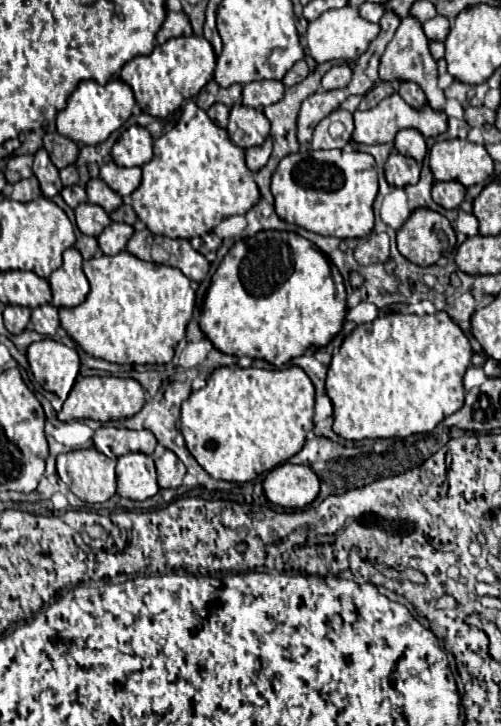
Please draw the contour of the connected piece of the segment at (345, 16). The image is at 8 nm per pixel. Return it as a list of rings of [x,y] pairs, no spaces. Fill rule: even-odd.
[[[343,6],[343,8],[335,8],[335,10],[327,10],[323,16],[319,16],[317,20],[309,22],[307,28],[307,48],[309,54],[315,62],[327,62],[327,60],[337,60],[337,58],[351,58],[357,60],[357,56],[361,56],[369,42],[379,34],[379,26],[361,18],[359,12],[351,6]]]

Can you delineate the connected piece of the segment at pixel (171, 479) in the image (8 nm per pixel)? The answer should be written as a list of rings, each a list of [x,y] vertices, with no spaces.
[[[165,450],[163,456],[159,456],[155,460],[155,466],[157,466],[157,476],[159,476],[161,488],[177,488],[183,484],[185,464],[175,456],[175,452]]]

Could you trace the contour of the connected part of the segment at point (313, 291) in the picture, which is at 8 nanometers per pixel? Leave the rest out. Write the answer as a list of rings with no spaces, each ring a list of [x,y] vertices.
[[[263,230],[251,238],[241,238],[225,254],[211,278],[199,326],[211,344],[223,354],[249,356],[267,360],[273,366],[283,366],[297,356],[311,354],[329,344],[342,329],[346,314],[347,293],[343,276],[335,264],[331,264],[315,244],[295,232]]]

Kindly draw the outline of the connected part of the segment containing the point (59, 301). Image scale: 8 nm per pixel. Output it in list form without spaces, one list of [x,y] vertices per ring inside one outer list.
[[[69,248],[63,252],[63,266],[57,268],[51,276],[51,292],[53,304],[61,306],[79,306],[89,294],[89,282],[83,274],[83,258],[77,248]]]

